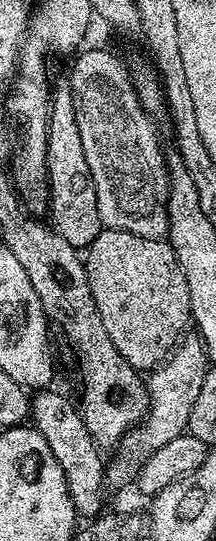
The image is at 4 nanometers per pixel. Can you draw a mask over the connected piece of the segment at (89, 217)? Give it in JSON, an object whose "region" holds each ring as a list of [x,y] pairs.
{"region":[[[69,81],[55,85],[50,91],[50,127],[48,128],[48,164],[50,181],[50,201],[48,203],[48,222],[56,233],[77,248],[89,248],[92,240],[103,230],[100,220],[100,204],[96,204],[96,184],[92,180],[92,168],[88,168],[88,156],[84,156],[84,140],[80,140],[80,124],[76,120],[74,91]]]}

